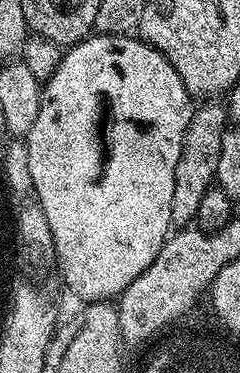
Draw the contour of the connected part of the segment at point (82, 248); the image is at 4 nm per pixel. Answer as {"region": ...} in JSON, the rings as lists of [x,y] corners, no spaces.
{"region":[[[91,34],[76,45],[65,49],[60,66],[56,66],[56,74],[45,81],[40,102],[40,114],[36,114],[36,122],[32,122],[32,130],[24,138],[28,152],[28,167],[31,170],[34,183],[33,195],[36,203],[42,208],[48,218],[48,226],[54,239],[54,254],[57,267],[61,270],[66,284],[79,296],[82,302],[110,302],[121,296],[123,290],[132,286],[148,266],[160,254],[162,244],[168,235],[168,214],[171,211],[173,179],[176,173],[176,162],[179,161],[181,144],[188,130],[195,105],[192,97],[180,82],[180,74],[152,45],[134,34],[125,36],[104,36]]]}

